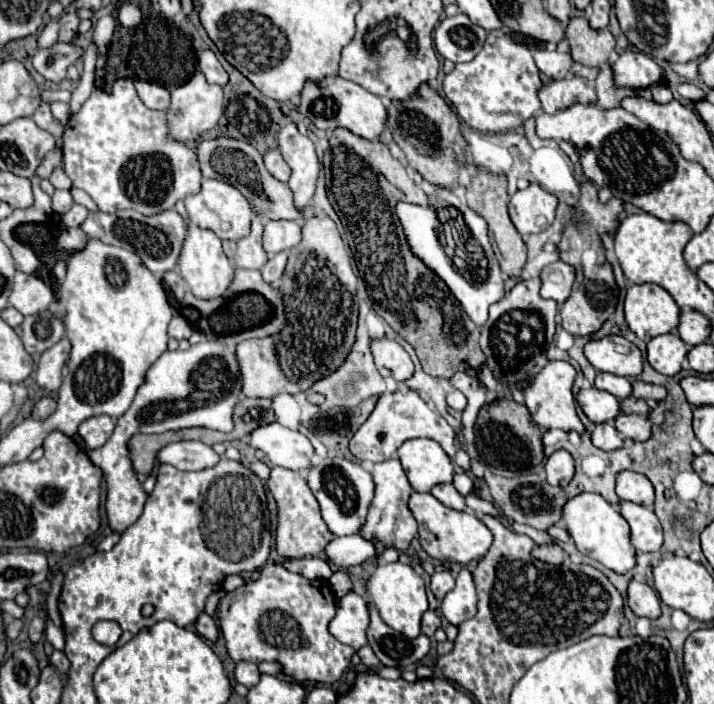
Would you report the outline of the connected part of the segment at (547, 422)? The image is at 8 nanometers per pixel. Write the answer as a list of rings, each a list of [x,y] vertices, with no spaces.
[[[553,360],[553,362],[547,362],[547,366],[539,372],[539,376],[533,378],[531,386],[525,388],[523,396],[525,396],[525,404],[531,412],[531,418],[533,422],[543,428],[543,430],[563,430],[563,432],[577,432],[577,434],[583,434],[585,432],[585,426],[583,422],[579,420],[577,416],[577,410],[575,410],[575,398],[573,398],[573,382],[575,382],[575,368],[569,364],[569,362],[561,362],[561,360]]]

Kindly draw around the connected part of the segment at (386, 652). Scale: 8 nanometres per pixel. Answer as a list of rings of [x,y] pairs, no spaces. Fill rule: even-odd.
[[[369,604],[367,642],[383,666],[393,666],[401,670],[415,666],[429,652],[431,644],[425,634],[417,636],[415,640],[409,640],[401,632],[387,626],[373,604]]]

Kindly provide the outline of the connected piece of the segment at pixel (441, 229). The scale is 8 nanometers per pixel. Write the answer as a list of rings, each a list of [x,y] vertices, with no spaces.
[[[435,188],[435,192],[429,196],[427,208],[399,202],[397,216],[405,228],[405,236],[413,254],[433,268],[441,280],[445,280],[467,316],[477,326],[483,326],[487,322],[489,306],[505,296],[503,276],[487,234],[487,222],[467,204],[463,204],[455,192],[445,188]]]

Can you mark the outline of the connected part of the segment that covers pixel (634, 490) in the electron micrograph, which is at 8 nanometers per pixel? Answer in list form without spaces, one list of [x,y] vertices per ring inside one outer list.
[[[629,470],[617,476],[617,496],[621,500],[635,502],[645,508],[653,508],[653,502],[655,502],[653,484],[647,480],[647,476],[629,472]]]

